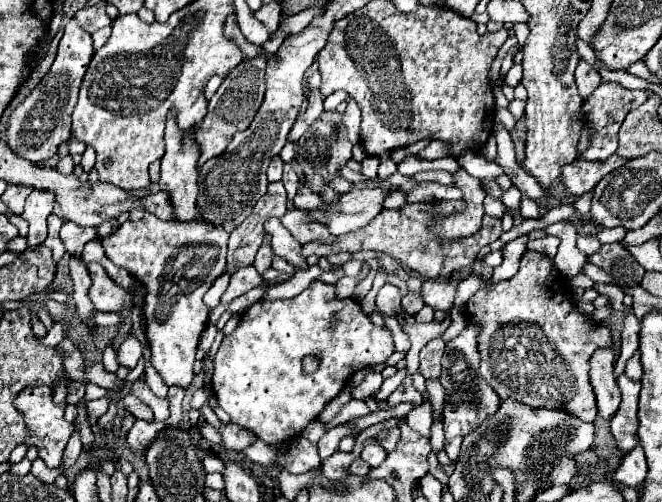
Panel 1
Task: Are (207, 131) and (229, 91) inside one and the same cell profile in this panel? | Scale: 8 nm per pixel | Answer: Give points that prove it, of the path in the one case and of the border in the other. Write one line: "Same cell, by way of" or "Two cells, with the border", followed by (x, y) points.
Same cell, by way of (210, 133)

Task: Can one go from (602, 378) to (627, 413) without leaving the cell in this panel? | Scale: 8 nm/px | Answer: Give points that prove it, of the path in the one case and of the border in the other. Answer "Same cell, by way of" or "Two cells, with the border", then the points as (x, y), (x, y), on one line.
Two cells, with the border (609, 419), (613, 417), (613, 415), (616, 413), (616, 410), (618, 410), (621, 402), (621, 392), (618, 386), (618, 382), (616, 382), (616, 377)

